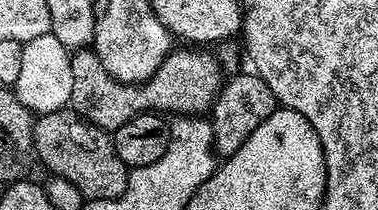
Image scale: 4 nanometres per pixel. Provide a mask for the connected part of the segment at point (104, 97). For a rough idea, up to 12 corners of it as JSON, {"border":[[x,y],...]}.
{"border":[[92,48],[71,55],[71,109],[99,130],[139,114],[204,116],[222,62],[176,48],[140,85]]}

